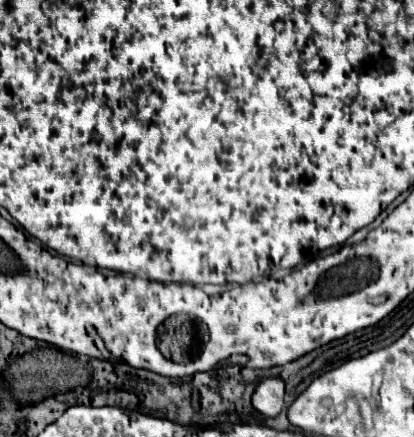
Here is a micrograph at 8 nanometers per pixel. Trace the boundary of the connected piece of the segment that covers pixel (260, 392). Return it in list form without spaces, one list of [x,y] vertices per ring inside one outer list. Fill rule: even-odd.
[[[264,378],[252,394],[252,406],[266,416],[276,416],[284,406],[284,380]]]

